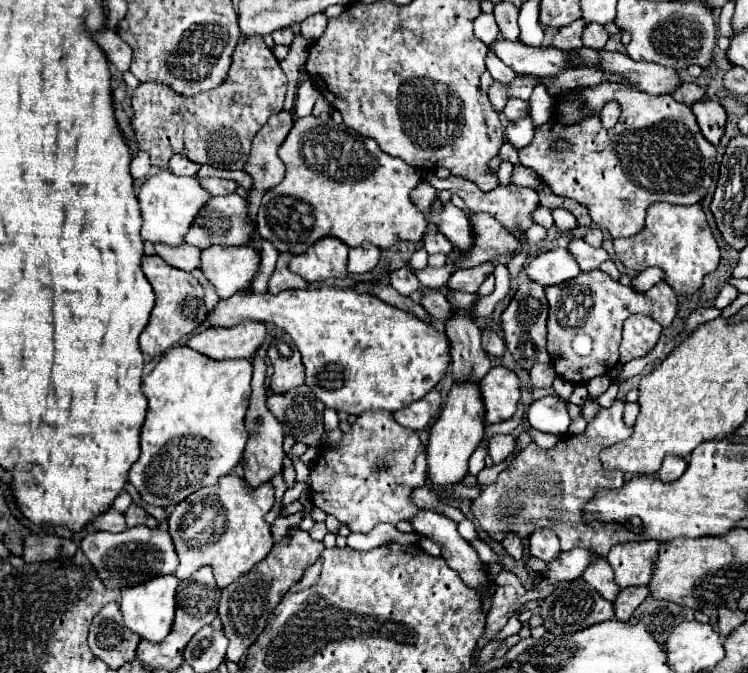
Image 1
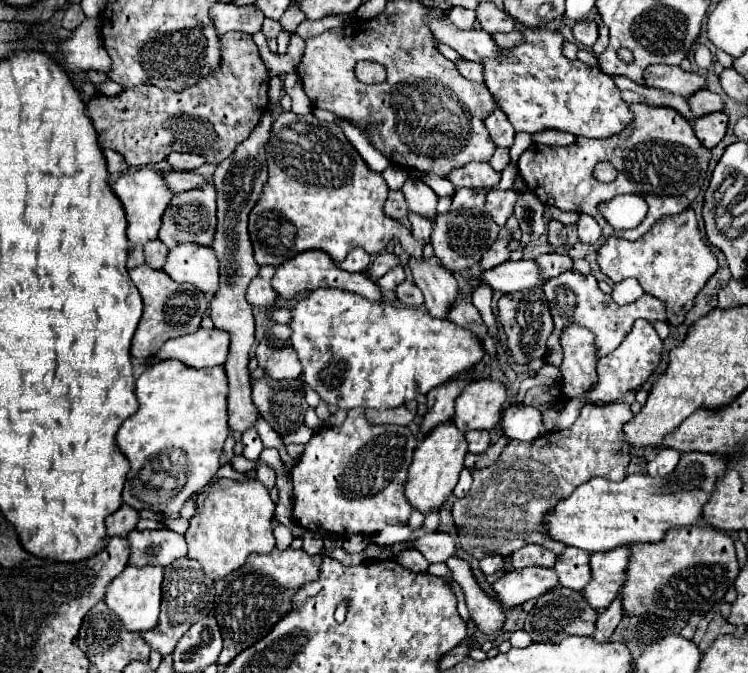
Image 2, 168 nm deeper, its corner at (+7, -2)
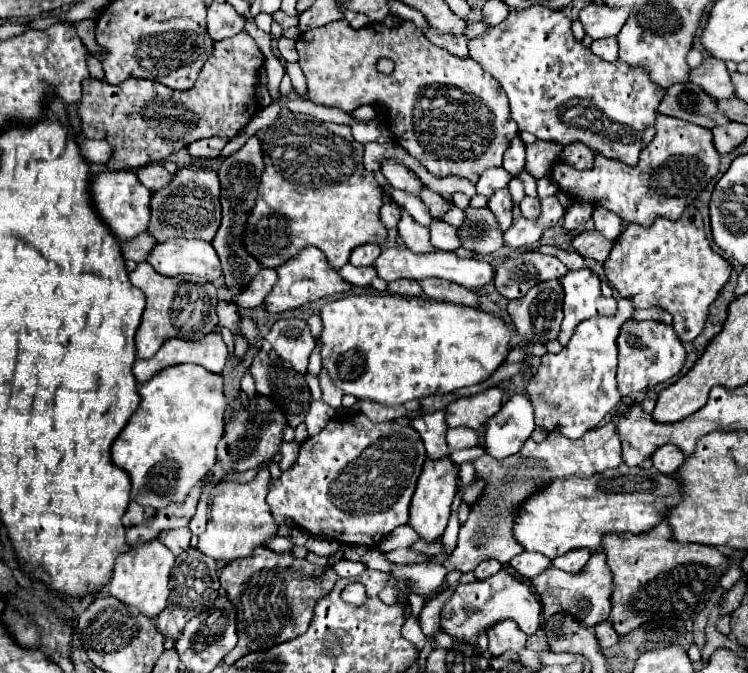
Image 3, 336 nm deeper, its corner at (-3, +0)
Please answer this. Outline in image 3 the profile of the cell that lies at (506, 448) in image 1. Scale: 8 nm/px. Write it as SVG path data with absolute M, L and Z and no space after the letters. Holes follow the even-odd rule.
M448 428L446 432L446 442L450 450L462 450L462 448L472 448L478 444L478 434L470 428Z

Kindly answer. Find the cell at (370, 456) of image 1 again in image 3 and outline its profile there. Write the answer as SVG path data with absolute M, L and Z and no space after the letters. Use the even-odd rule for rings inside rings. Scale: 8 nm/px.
M362 412L360 414L342 414L342 416L334 416L320 434L316 436L310 436L308 440L302 442L300 446L300 454L296 458L296 462L292 464L290 470L284 470L280 474L278 480L270 480L270 486L268 486L268 506L270 506L270 512L276 520L278 526L286 524L286 520L292 522L292 526L298 526L302 530L306 530L308 534L312 536L330 536L338 542L344 542L344 544L360 544L360 546L368 546L368 548L374 548L378 546L378 542L382 540L382 536L390 534L394 528L402 526L402 524L408 524L408 508L410 508L410 500L412 500L412 494L414 494L414 488L416 488L416 480L422 472L422 464L426 460L426 454L424 454L424 444L422 444L422 438L416 430L412 430L412 426L400 426L400 424L394 424L394 422L382 422L382 424L376 424L376 422L370 422Z

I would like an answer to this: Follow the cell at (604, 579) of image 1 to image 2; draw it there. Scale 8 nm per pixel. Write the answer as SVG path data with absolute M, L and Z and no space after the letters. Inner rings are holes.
M568 546L556 560L556 572L560 578L560 584L572 590L584 590L588 586L588 580L592 576L590 570L590 554L580 552L580 548Z

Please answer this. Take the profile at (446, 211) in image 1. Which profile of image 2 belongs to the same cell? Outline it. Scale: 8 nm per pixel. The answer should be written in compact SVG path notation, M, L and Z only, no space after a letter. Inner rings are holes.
M406 180L402 186L402 192L404 192L404 198L408 202L410 212L416 212L428 220L434 220L438 216L438 212L436 212L438 196L422 180Z

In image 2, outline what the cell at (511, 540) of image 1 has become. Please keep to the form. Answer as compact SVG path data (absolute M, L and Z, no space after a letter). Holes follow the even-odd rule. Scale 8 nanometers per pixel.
M488 554L480 560L480 568L484 574L494 574L504 568L504 562L506 562L506 558L502 554Z

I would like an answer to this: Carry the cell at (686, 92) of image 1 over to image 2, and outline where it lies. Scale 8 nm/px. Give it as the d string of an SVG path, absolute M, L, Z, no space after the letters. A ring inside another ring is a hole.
M700 90L700 92L694 92L692 96L688 96L688 104L690 104L692 114L696 118L710 114L710 112L716 112L716 110L722 110L720 96L714 92L708 92L708 90Z

